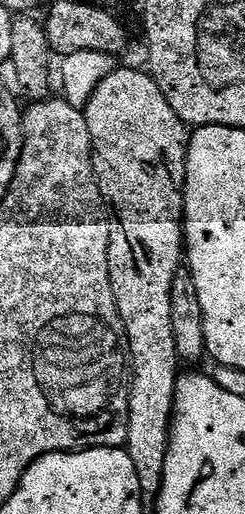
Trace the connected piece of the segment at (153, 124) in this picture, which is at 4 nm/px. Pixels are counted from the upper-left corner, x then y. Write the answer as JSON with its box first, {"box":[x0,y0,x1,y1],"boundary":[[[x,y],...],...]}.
{"box":[83,67,190,498],"boundary":[[[118,67],[91,94],[87,106],[83,109],[87,130],[91,134],[93,143],[93,172],[97,176],[97,185],[101,191],[101,200],[106,209],[111,213],[109,222],[109,273],[111,274],[111,290],[115,294],[117,309],[121,315],[121,321],[125,327],[125,336],[129,339],[129,354],[131,357],[131,379],[129,381],[129,438],[127,451],[131,462],[135,462],[135,474],[139,474],[139,486],[142,497],[156,498],[161,494],[163,482],[163,470],[165,459],[169,449],[169,425],[173,422],[173,399],[177,389],[179,375],[179,361],[175,350],[175,330],[171,330],[171,286],[178,268],[183,264],[183,221],[185,219],[185,167],[187,166],[187,154],[189,153],[190,129],[171,110],[171,102],[163,98],[163,90],[159,90],[157,83],[153,81],[148,71],[137,68]]]}

